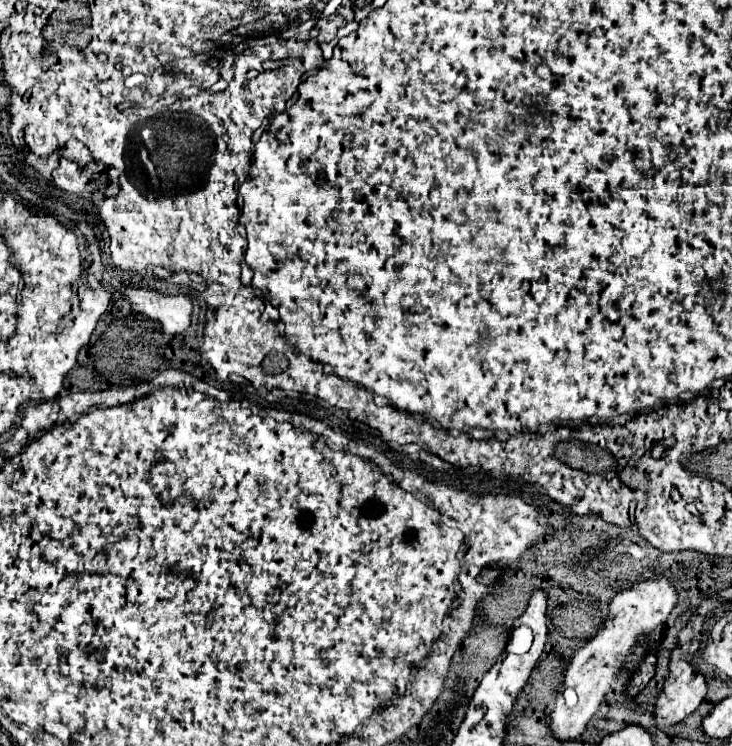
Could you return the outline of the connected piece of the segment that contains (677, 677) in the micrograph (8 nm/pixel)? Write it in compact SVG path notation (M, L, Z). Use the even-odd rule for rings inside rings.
M693 614L687 622L687 626L679 632L679 642L677 642L677 648L671 652L671 660L669 660L669 676L663 684L663 690L655 702L655 728L659 730L669 730L671 726L679 724L685 716L689 716L699 704L701 700L705 698L705 692L707 692L707 684L705 684L705 678L701 674L697 674L693 668L691 668L691 662L689 658L695 656L695 652L699 650L699 642L701 642L701 624L703 624L703 616L699 614Z

